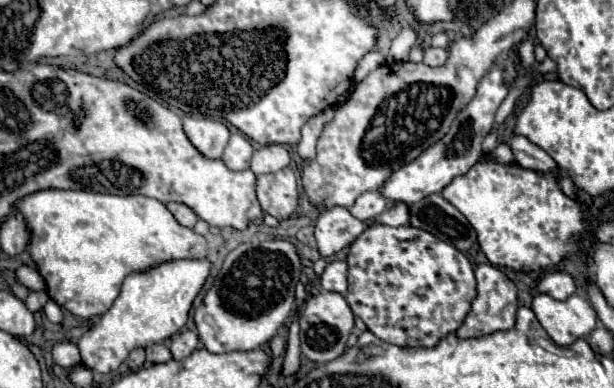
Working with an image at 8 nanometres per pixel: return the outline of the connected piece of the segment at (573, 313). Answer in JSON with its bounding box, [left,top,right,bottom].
[532,293,596,347]

